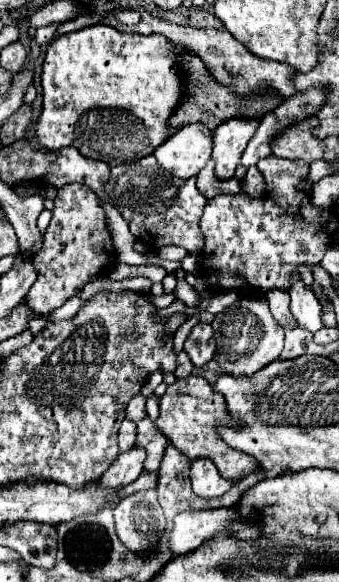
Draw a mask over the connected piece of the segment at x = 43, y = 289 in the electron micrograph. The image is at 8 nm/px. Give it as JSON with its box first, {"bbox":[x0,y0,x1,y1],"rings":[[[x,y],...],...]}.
{"bbox":[25,185,117,315],"rings":[[[65,185],[57,189],[51,223],[43,235],[41,249],[33,255],[33,265],[39,275],[25,301],[37,315],[49,315],[77,295],[93,277],[105,273],[115,261],[117,253],[99,197],[85,185]]]}

